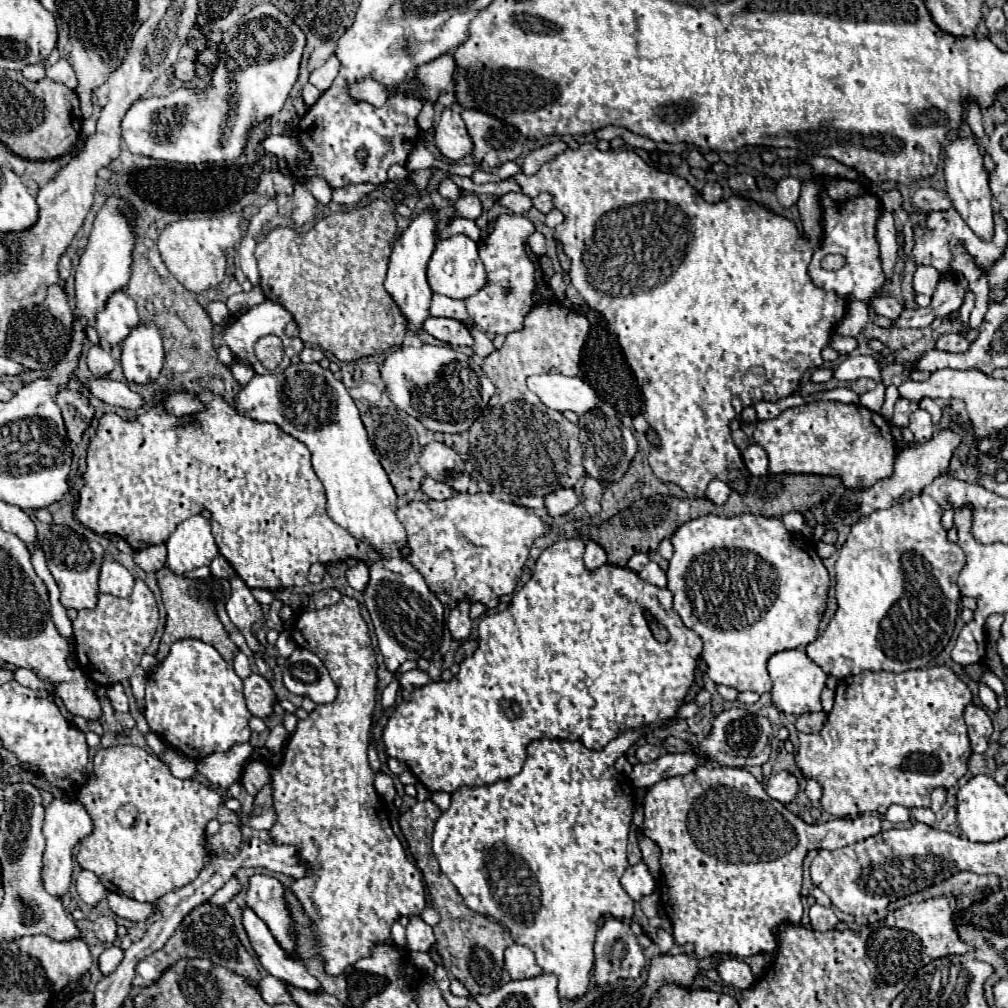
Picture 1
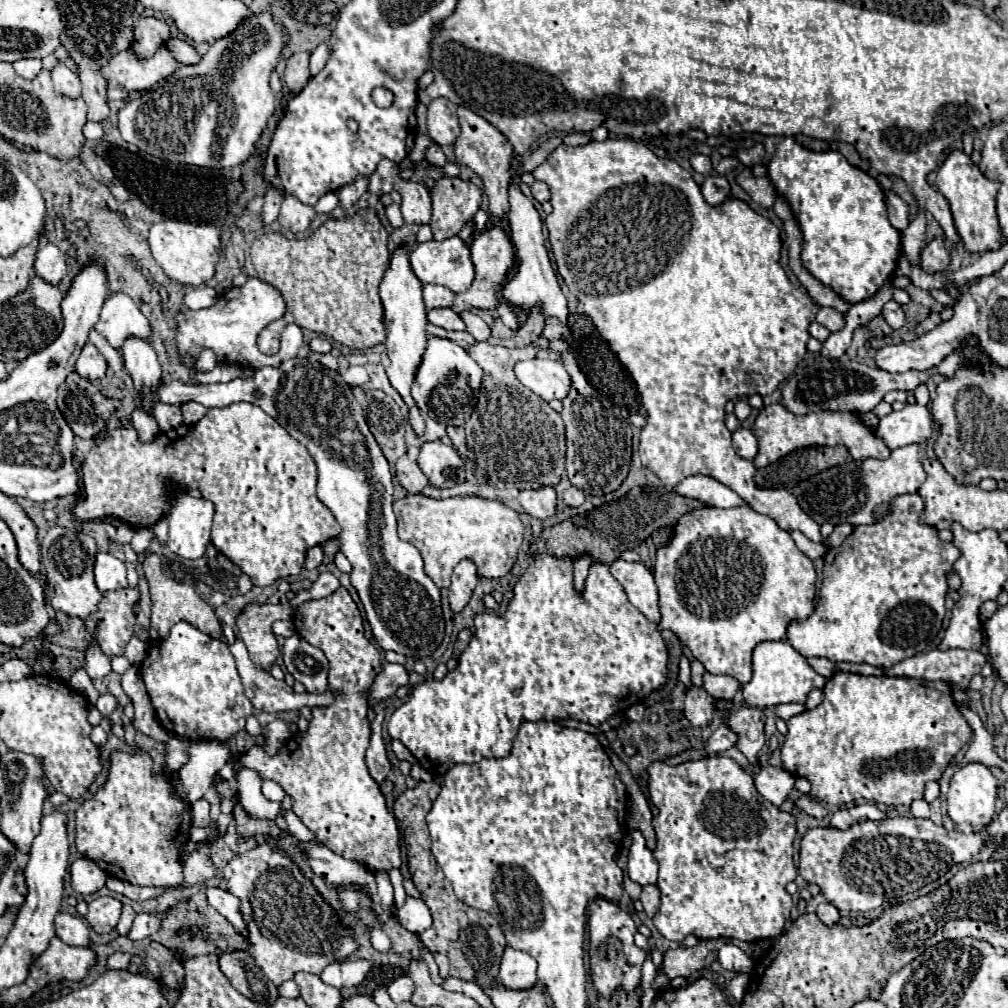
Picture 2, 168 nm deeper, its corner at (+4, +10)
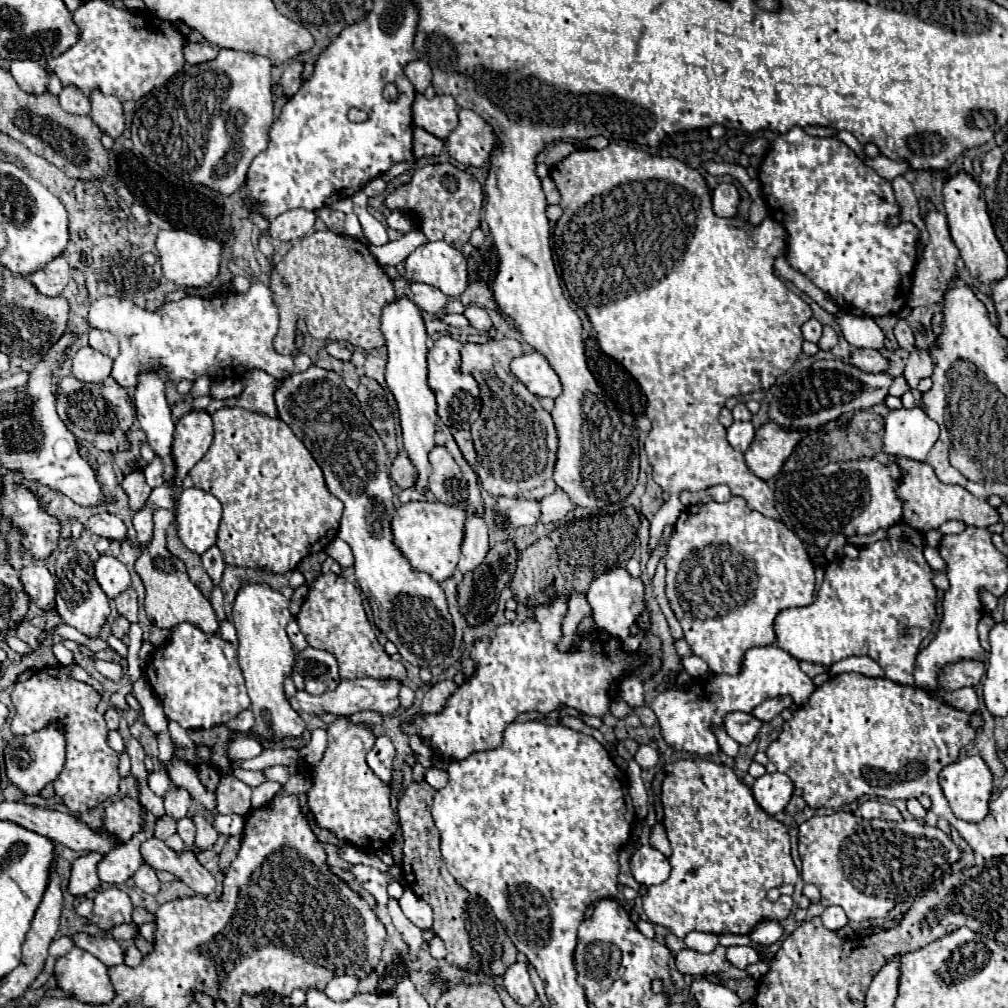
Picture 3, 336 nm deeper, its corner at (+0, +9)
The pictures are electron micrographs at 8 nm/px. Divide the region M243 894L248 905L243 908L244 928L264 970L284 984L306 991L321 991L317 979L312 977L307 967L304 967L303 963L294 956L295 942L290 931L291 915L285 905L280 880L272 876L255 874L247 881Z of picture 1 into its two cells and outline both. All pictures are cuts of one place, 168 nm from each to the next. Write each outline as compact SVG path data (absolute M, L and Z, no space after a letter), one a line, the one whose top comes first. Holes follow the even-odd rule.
M255 874L247 881L243 894L248 907L268 925L268 930L276 937L276 941L294 955L295 942L290 931L291 915L285 905L280 880Z
M248 906L243 908L243 924L252 949L268 974L293 987L321 991L319 982L308 973L307 967L276 941L268 925Z

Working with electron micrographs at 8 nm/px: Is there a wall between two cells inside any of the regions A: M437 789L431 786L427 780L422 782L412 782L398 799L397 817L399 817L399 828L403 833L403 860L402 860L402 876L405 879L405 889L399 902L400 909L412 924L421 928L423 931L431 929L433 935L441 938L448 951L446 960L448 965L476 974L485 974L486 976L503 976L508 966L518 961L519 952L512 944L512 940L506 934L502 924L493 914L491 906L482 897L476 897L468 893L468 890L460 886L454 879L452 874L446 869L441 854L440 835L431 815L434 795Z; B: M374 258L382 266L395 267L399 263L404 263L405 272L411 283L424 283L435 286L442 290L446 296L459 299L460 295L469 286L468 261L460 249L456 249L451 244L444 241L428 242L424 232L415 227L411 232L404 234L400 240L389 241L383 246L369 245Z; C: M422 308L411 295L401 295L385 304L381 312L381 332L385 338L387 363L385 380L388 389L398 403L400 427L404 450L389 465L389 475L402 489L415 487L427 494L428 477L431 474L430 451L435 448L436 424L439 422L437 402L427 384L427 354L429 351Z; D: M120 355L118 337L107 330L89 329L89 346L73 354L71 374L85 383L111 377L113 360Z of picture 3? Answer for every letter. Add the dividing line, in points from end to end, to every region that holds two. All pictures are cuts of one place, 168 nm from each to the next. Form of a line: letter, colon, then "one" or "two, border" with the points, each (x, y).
A: two, border (406, 886), (415, 892), (432, 910), (431, 929)
B: two, border (428, 242), (418, 245), (404, 259), (404, 262)
C: two, border (406, 451), (407, 456), (417, 471), (415, 487)
D: two, border (89, 346), (101, 351), (112, 361)

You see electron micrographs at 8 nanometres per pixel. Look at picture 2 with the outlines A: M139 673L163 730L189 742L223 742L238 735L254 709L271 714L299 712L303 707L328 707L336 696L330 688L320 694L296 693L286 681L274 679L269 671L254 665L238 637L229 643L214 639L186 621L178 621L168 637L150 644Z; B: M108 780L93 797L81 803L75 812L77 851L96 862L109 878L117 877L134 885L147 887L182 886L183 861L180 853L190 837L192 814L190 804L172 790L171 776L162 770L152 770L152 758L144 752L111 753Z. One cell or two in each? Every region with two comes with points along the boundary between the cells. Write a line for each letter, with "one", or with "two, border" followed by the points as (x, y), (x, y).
A: two, border (228, 643), (227, 647), (234, 659), (245, 696), (254, 708)
B: one

